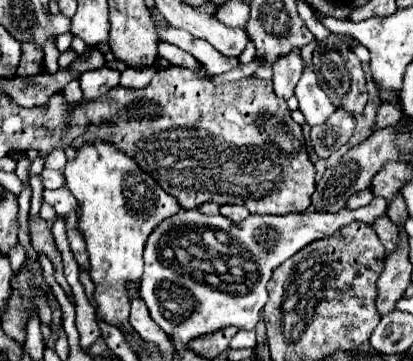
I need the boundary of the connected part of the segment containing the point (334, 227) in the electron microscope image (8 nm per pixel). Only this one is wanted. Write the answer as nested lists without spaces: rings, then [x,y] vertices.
[[[374,198],[368,206],[350,210],[342,208],[336,214],[330,212],[306,212],[292,216],[248,216],[242,222],[232,222],[224,216],[206,216],[198,210],[180,210],[168,220],[162,220],[146,240],[144,246],[144,274],[140,278],[140,296],[146,302],[152,320],[172,338],[188,344],[196,336],[216,332],[218,328],[236,326],[240,330],[252,330],[260,318],[260,310],[268,300],[266,282],[272,276],[274,266],[302,250],[314,240],[330,238],[350,222],[372,224],[386,212],[386,202]]]

